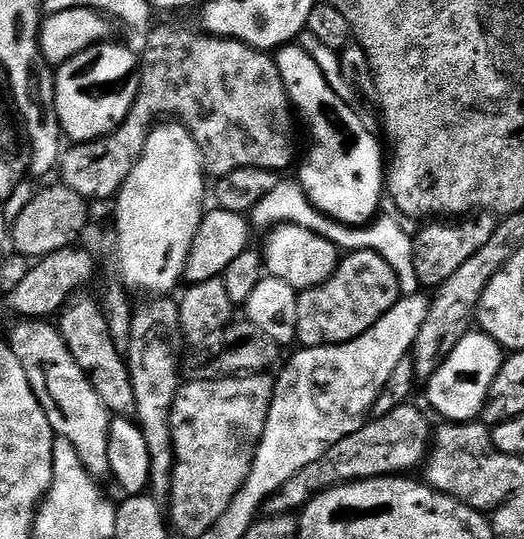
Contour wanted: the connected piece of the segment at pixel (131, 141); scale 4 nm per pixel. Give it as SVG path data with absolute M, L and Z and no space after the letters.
M158 27L146 36L147 48L141 51L141 70L138 74L139 92L125 121L116 131L110 131L100 139L75 143L64 150L57 168L57 175L63 178L60 179L62 186L73 189L88 201L114 200L131 170L139 164L147 135L161 117L170 117L186 127L193 141L197 141L203 150L203 166L208 176L222 177L246 167L283 173L291 162L296 162L296 120L293 118L291 98L287 95L285 81L281 81L274 58L268 52L259 51L236 39L221 39L199 29L190 31L187 27Z

